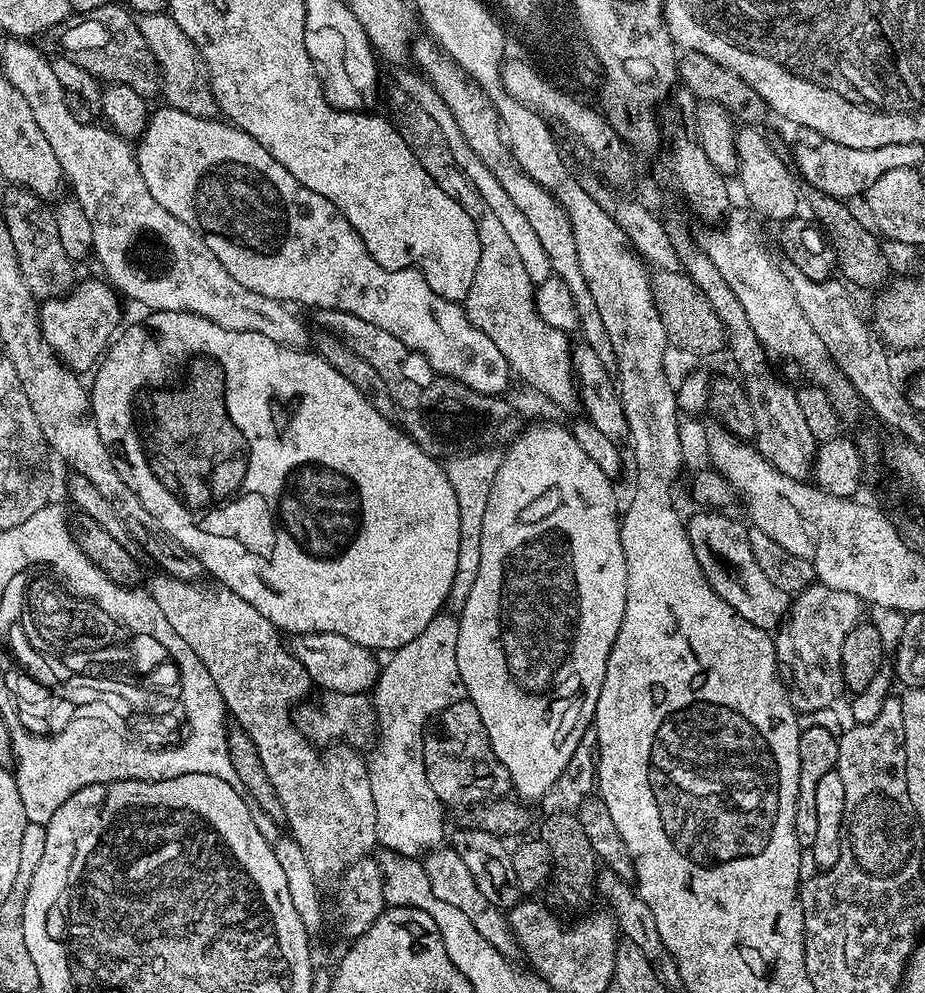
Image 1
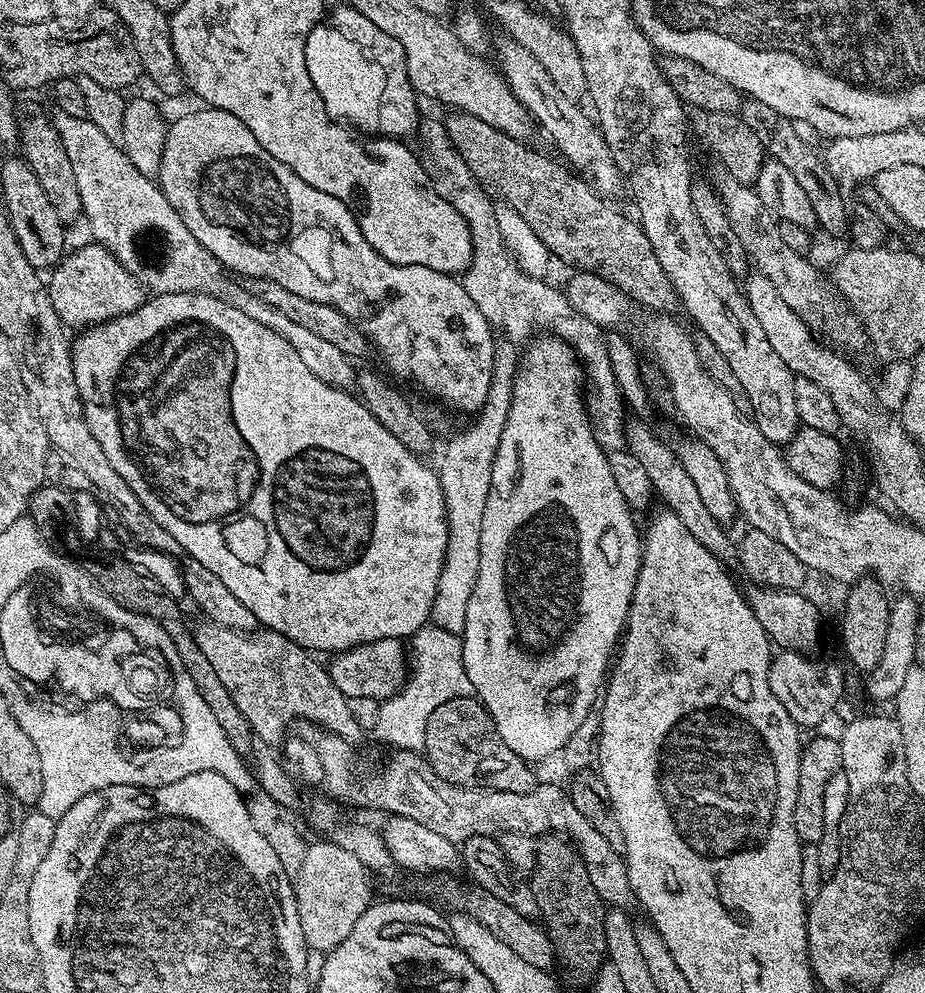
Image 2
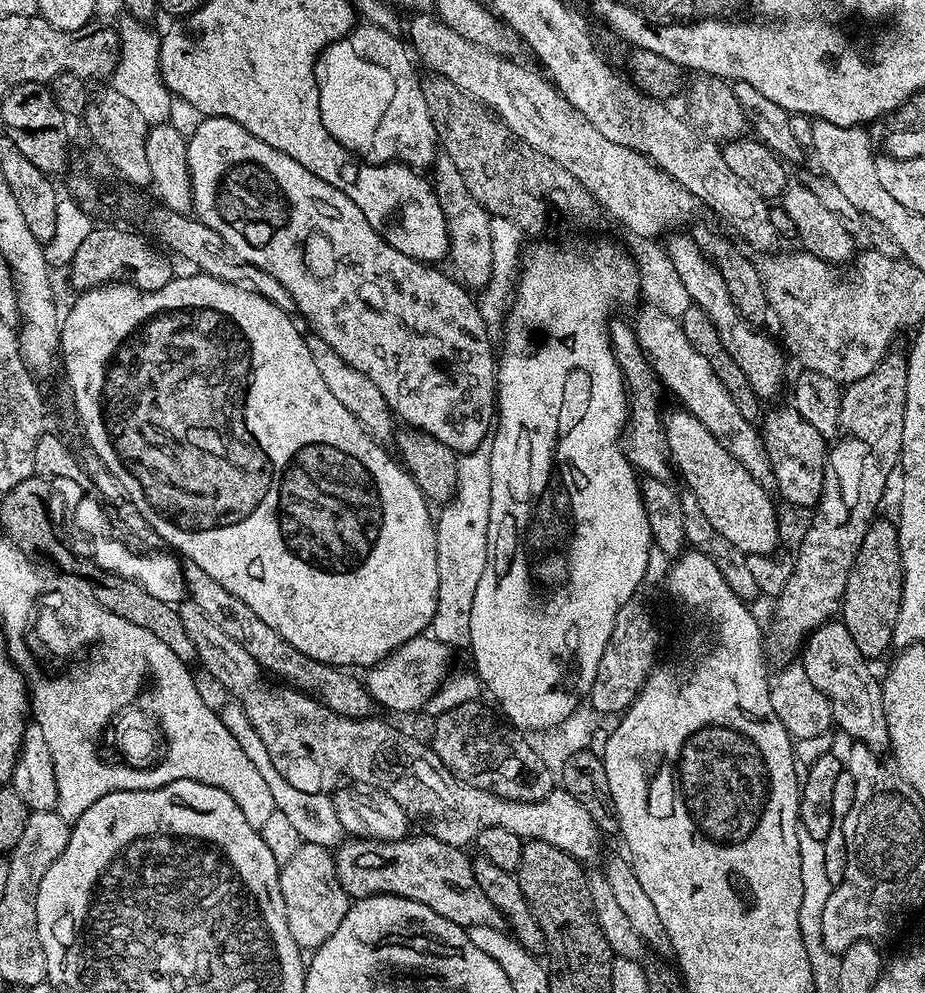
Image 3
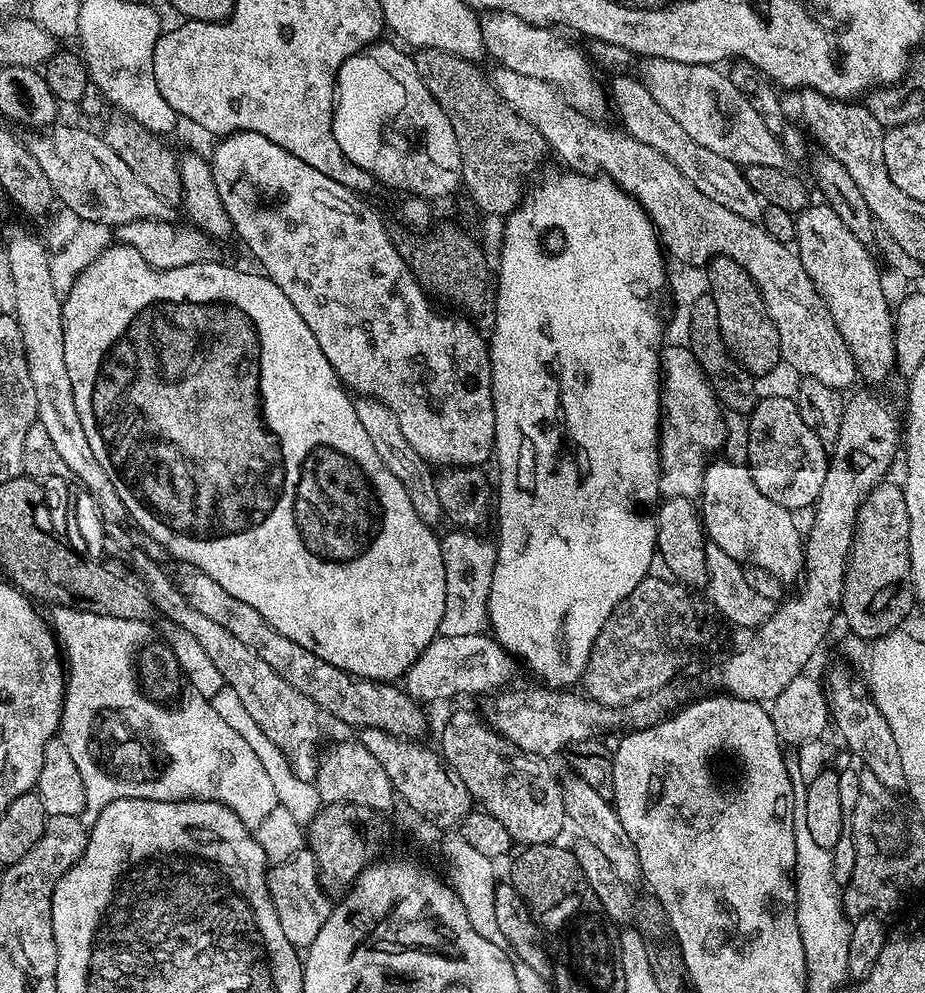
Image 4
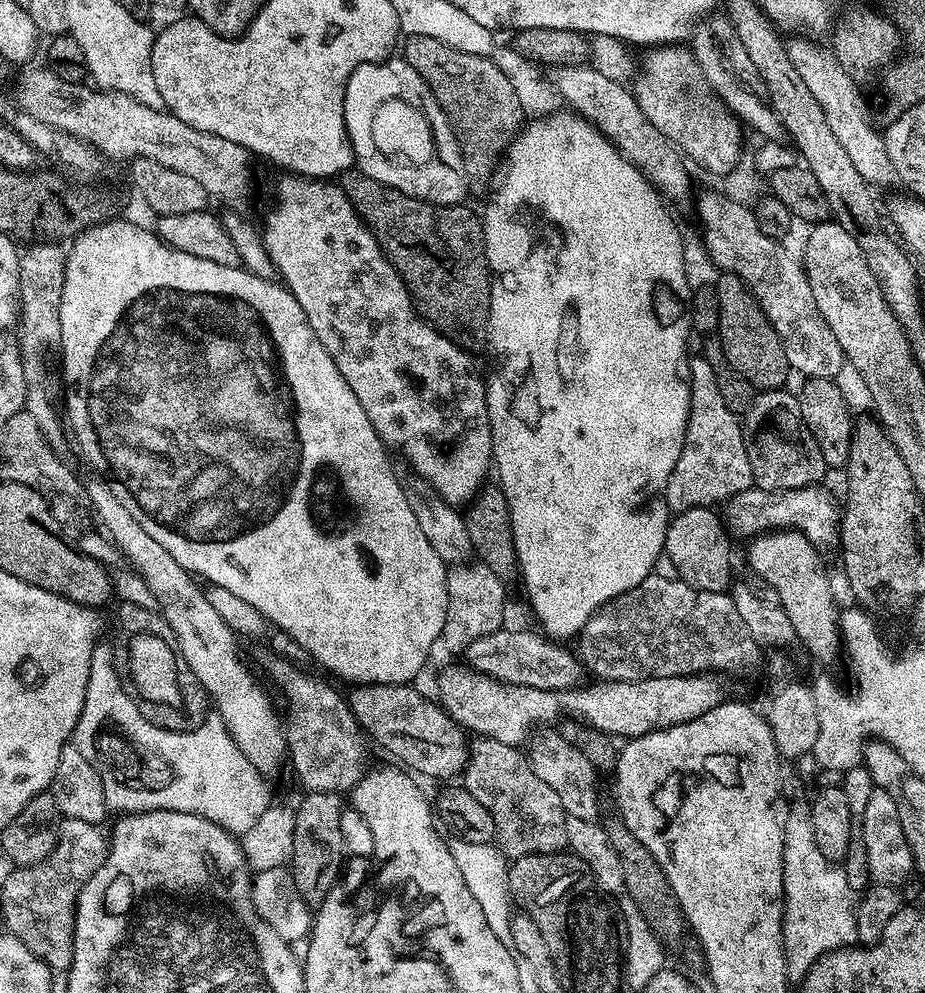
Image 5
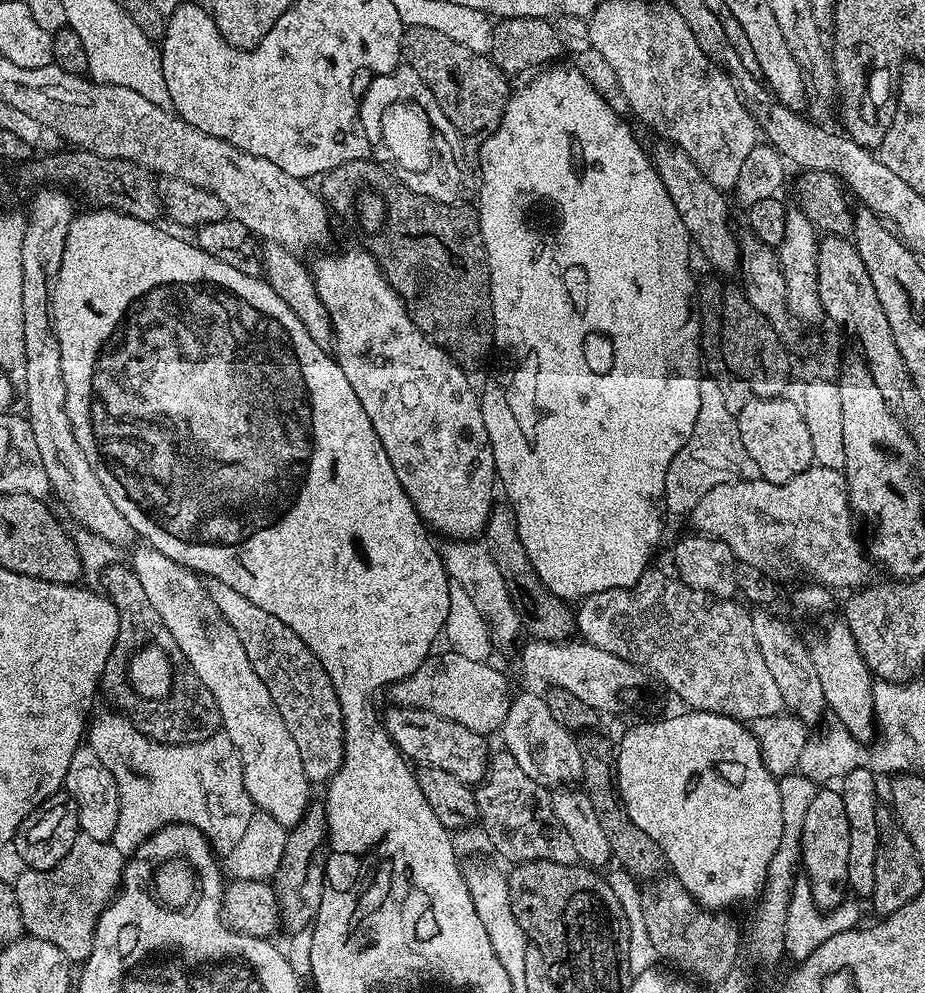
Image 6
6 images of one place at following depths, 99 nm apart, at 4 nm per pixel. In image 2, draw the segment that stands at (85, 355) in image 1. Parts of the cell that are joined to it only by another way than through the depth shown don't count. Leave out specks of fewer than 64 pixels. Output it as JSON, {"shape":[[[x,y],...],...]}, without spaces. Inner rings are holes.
{"shape":[[[87,242],[81,248],[67,253],[64,259],[51,269],[47,277],[46,287],[50,294],[50,302],[64,324],[65,329],[83,330],[94,324],[104,324],[119,316],[138,310],[146,299],[146,290],[118,262],[118,258],[101,244]]]}

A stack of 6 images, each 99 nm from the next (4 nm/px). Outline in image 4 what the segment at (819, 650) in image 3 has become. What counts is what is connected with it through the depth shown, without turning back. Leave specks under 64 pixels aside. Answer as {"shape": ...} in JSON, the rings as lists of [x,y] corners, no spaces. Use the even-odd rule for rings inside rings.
{"shape":[[[847,667],[844,668],[834,669],[828,676],[828,684],[826,680],[831,723],[848,743],[849,750],[864,763],[866,771],[874,774],[874,778],[878,778],[878,782],[882,782],[882,786],[892,792],[903,793],[908,783],[898,758],[898,742],[894,742],[894,734],[890,734],[890,722],[882,718],[882,710],[878,710],[878,706],[870,699],[863,683],[857,682],[857,679],[855,682],[853,673]]]}

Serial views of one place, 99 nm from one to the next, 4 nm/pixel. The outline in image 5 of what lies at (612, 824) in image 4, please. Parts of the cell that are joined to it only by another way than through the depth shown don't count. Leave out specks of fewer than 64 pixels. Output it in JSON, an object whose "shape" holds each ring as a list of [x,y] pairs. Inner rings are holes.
{"shape":[[[544,730],[531,737],[526,755],[532,772],[546,782],[554,794],[558,794],[568,816],[590,821],[597,819],[596,815],[600,812],[600,792],[596,789],[598,773],[594,766],[590,766],[590,762],[586,762],[578,746],[571,744],[559,731]]]}

